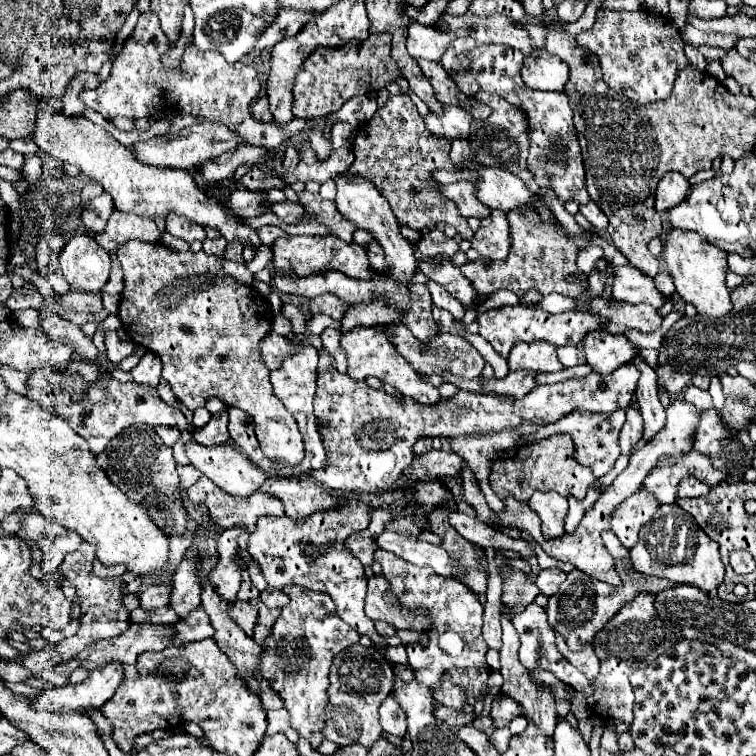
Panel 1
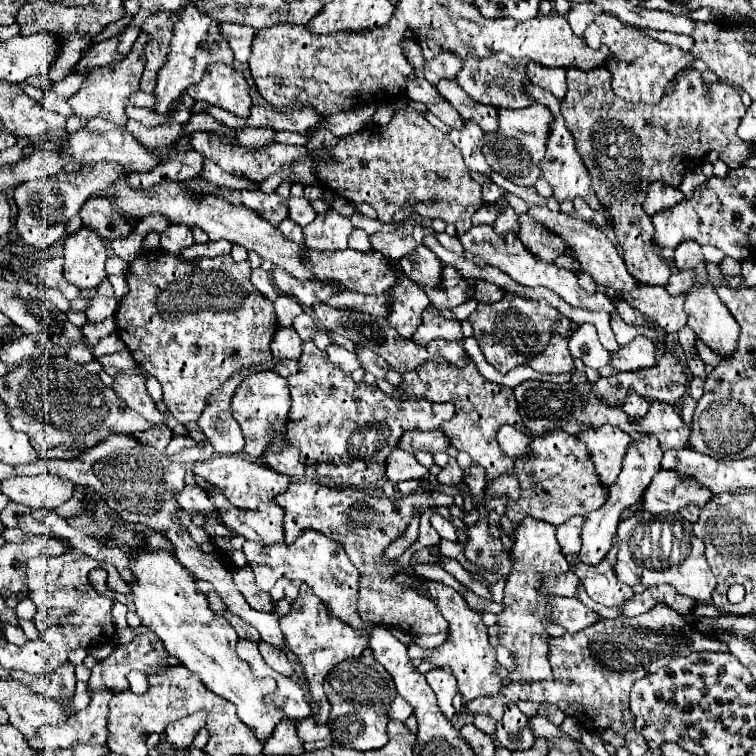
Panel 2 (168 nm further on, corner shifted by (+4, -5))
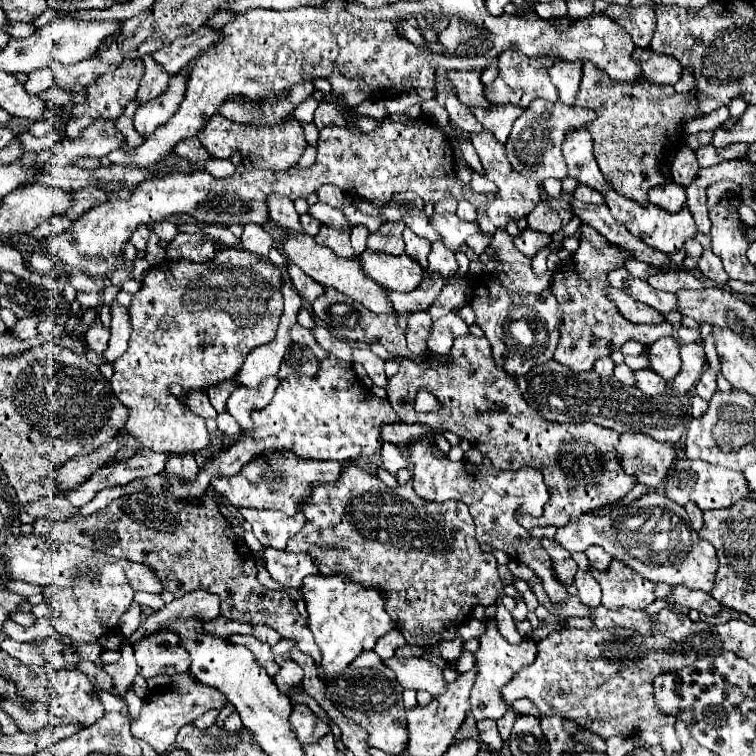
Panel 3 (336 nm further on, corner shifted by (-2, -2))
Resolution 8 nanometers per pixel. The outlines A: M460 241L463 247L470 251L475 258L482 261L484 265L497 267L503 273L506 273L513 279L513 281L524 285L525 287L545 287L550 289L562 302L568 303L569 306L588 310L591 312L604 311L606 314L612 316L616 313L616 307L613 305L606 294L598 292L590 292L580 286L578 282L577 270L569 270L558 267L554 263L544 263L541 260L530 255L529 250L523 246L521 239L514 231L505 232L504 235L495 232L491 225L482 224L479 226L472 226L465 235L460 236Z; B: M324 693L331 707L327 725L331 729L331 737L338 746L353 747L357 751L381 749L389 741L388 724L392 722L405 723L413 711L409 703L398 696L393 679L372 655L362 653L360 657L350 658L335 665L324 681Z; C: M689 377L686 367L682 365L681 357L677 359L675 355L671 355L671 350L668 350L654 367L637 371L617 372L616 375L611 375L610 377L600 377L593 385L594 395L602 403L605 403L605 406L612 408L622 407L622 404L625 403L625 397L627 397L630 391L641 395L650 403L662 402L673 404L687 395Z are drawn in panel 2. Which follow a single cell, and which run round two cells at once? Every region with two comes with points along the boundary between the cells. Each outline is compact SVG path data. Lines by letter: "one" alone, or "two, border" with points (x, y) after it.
A: one
B: two, border (398, 696), (389, 704), (386, 710), (386, 716), (390, 722)
C: one

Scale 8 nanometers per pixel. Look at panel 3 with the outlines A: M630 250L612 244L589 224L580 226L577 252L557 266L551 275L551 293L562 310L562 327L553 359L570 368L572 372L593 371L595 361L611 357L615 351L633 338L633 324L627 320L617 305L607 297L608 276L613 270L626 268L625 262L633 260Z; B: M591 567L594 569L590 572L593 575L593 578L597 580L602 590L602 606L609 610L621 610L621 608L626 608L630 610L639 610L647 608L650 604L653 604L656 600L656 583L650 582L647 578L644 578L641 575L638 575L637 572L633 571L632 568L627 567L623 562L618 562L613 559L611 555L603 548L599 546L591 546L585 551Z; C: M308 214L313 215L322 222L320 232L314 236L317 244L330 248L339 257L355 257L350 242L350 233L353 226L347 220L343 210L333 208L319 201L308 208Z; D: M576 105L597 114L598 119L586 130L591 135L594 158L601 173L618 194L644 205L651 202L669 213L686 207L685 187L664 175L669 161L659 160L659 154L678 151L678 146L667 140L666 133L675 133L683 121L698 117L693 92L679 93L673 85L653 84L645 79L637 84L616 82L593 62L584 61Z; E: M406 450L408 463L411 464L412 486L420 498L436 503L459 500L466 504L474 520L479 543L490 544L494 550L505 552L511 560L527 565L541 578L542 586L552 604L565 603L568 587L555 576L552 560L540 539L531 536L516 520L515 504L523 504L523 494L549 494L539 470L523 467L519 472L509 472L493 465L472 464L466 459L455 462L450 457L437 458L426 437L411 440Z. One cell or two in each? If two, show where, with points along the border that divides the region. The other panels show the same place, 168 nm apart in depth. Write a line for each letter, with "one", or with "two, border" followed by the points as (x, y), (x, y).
A: one
B: two, border (614, 559), (609, 569), (604, 573), (594, 570)
C: two, border (322, 225), (326, 224), (334, 228), (350, 229)
D: two, border (671, 181), (652, 187), (647, 192), (648, 201)
E: one

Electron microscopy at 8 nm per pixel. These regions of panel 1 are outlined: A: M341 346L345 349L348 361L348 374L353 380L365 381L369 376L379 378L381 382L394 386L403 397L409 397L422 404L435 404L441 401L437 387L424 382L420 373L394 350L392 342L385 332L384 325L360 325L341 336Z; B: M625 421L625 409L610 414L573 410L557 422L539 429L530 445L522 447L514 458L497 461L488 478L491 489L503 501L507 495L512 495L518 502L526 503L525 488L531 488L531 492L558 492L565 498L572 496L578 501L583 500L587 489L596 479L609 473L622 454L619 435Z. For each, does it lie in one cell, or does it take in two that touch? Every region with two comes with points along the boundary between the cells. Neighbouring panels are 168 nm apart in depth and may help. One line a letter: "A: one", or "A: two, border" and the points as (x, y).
A: one
B: two, border (534, 440), (557, 433), (567, 434), (573, 443), (572, 456), (587, 466), (596, 478)

